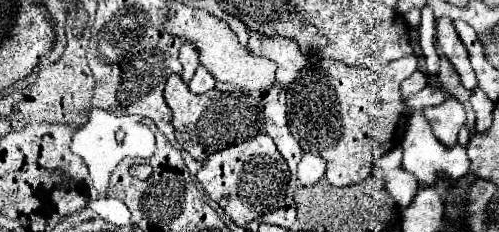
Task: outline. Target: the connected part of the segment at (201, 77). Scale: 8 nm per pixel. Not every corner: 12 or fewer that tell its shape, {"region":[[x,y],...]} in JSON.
{"region":[[198,66],[188,84],[194,94],[204,94],[216,84],[214,76]]}

